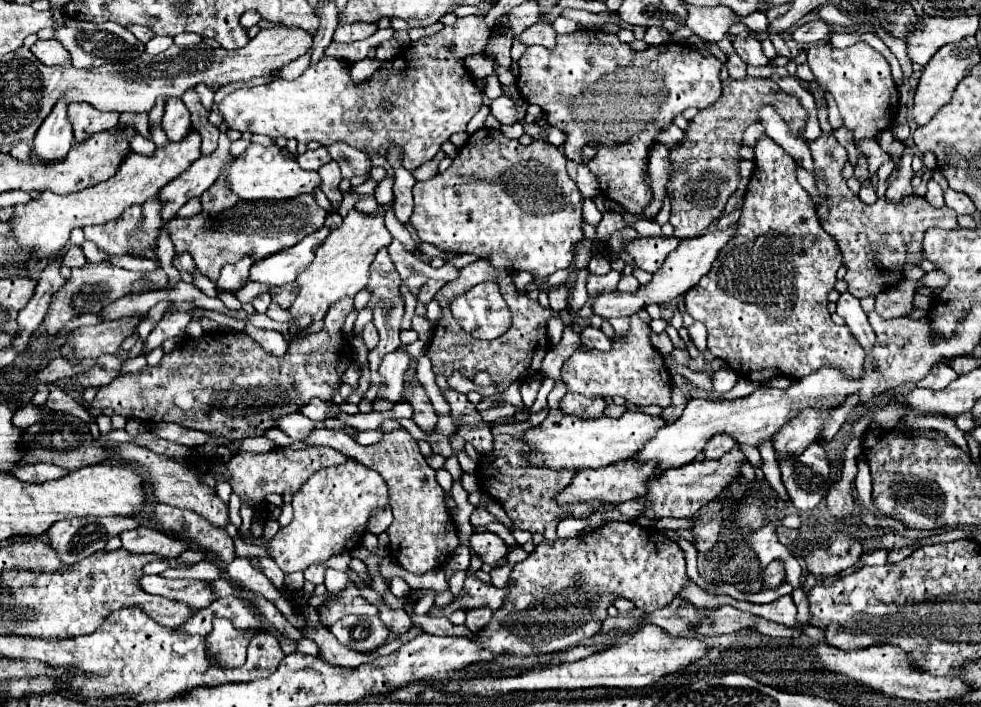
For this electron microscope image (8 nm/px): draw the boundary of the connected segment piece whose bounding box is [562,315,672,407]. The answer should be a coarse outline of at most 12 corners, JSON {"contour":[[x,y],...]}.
{"contour":[[630,317],[610,351],[580,347],[562,365],[568,391],[670,405],[672,375]]}

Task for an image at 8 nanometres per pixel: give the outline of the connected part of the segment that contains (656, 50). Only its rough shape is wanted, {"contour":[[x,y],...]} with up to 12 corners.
{"contour":[[578,29],[528,47],[522,99],[632,215],[650,147],[722,91],[684,43]]}

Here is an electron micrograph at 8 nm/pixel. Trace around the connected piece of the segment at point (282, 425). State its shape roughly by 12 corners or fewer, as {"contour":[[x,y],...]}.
{"contour":[[302,413],[276,419],[276,427],[300,441],[312,431],[314,421]]}

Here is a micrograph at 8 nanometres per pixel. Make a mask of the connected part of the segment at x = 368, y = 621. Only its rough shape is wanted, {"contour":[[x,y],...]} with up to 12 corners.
{"contour":[[342,617],[330,633],[342,645],[370,653],[390,635],[380,617]]}

